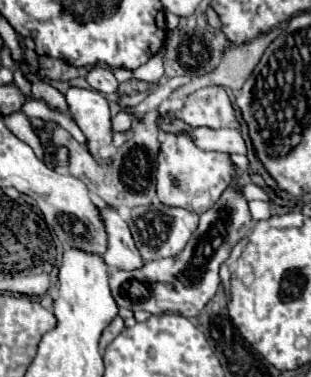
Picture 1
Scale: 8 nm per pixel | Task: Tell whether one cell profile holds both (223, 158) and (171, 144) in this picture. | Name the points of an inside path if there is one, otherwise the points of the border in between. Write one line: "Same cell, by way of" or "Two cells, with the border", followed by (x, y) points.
Same cell, by way of (211, 175), (171, 153)

